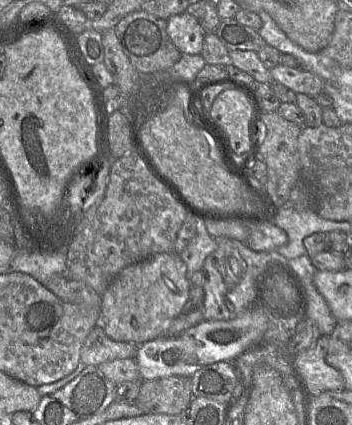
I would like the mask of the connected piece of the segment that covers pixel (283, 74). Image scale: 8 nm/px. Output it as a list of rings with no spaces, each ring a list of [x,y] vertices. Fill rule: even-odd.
[[[279,64],[270,69],[274,82],[281,83],[296,94],[316,96],[323,92],[324,82],[314,73],[303,68],[291,68]]]

